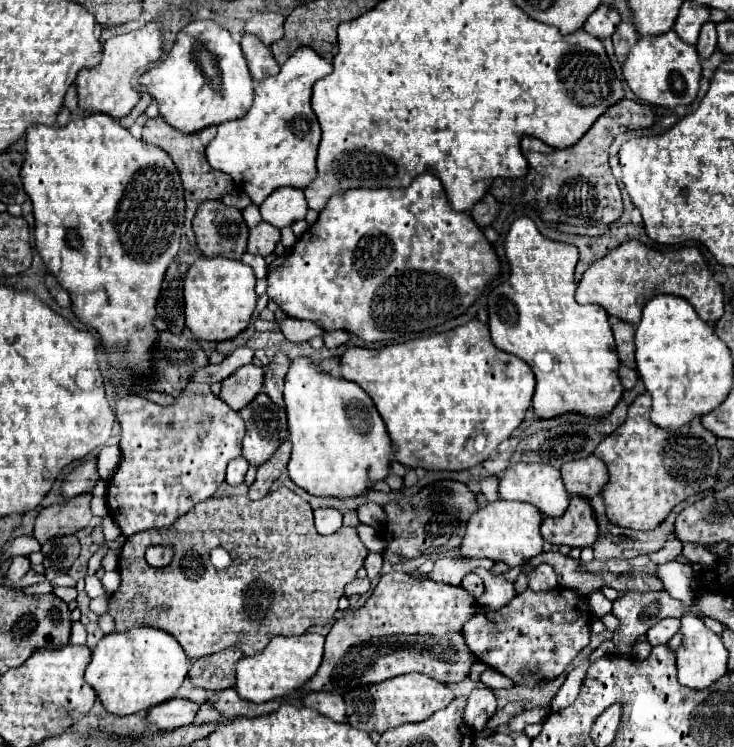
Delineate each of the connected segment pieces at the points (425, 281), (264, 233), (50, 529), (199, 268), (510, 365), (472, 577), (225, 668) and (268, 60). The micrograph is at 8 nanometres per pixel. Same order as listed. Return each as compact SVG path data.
M426 172L426 174L416 176L412 180L412 184L406 186L406 188L376 188L376 190L356 188L356 190L348 190L348 192L332 196L328 200L328 204L324 206L324 210L320 212L316 224L312 228L308 228L304 232L304 236L294 244L292 254L278 268L270 270L266 294L290 318L312 320L312 322L318 322L324 330L346 330L346 332L356 334L358 338L362 338L366 342L380 342L380 340L400 340L400 338L430 330L430 328L434 328L438 324L444 324L450 318L460 316L478 298L478 294L484 290L488 280L494 280L494 276L498 272L500 272L500 264L498 264L496 252L492 250L490 242L484 238L482 230L476 226L476 222L470 218L470 214L456 212L448 204L446 192L444 192L438 176Z
M260 222L256 228L250 230L248 236L248 252L268 256L274 252L276 242L280 240L280 230L270 226L268 222Z
M80 494L68 502L42 508L34 524L34 538L44 544L50 538L76 534L78 530L88 526L88 522L92 520L90 500L92 494Z
M224 256L198 258L184 278L184 312L186 326L198 340L222 342L242 332L256 308L256 276L250 266L240 260L228 260Z
M472 318L470 322L442 332L422 336L386 348L380 354L368 348L348 346L342 354L342 378L360 384L376 404L392 440L394 458L412 468L424 470L466 470L484 462L502 440L524 420L534 396L534 372L520 358L498 350L490 342L488 324Z
M468 573L461 582L461 585L464 589L468 591L469 594L478 598L481 596L485 590L483 580L475 573Z
M226 648L222 652L194 660L188 672L188 680L194 686L208 690L222 690L234 686L234 664L242 658L242 650Z
M244 32L240 38L240 46L242 46L242 52L248 60L248 68L250 68L250 74L254 80L274 76L280 70L270 48L264 46L264 42L260 42L260 38L256 38L254 34Z

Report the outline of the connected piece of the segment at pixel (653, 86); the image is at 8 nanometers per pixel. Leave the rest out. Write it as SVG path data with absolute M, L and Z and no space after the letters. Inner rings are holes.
M674 30L658 36L640 36L632 52L628 52L626 62L622 64L622 74L630 90L644 102L674 108L678 104L690 106L698 96L698 80L702 68L698 64L698 54L694 44L684 42Z

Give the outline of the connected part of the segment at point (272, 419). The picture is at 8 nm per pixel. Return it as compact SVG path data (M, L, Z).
M260 392L248 406L240 410L242 420L246 420L244 436L244 458L250 464L260 466L266 462L278 444L288 438L286 412L276 406L264 392Z

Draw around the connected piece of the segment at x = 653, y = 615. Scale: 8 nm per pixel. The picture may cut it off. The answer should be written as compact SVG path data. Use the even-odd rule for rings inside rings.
M628 592L612 606L612 614L620 622L612 636L616 650L622 656L630 656L630 648L640 634L646 634L648 628L662 618L682 618L684 612L684 604L670 598L666 592Z

